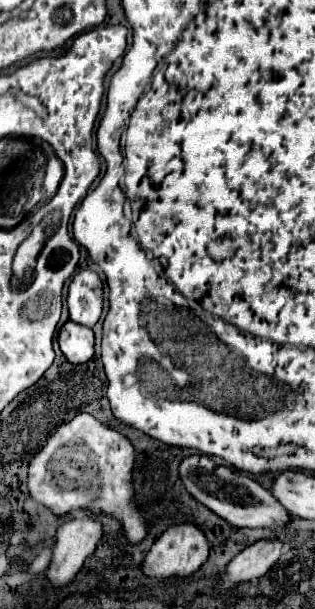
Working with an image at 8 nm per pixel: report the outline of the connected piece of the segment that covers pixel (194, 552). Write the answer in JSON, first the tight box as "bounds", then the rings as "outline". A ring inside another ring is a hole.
{"bounds":[143,522,209,580],"outline":[[[189,522],[177,524],[177,526],[169,526],[151,546],[143,562],[143,572],[145,576],[155,578],[155,580],[167,580],[167,578],[177,578],[177,576],[185,578],[197,572],[199,566],[207,560],[207,556],[209,556],[209,546],[207,546],[205,534],[195,524],[189,524]]]}

